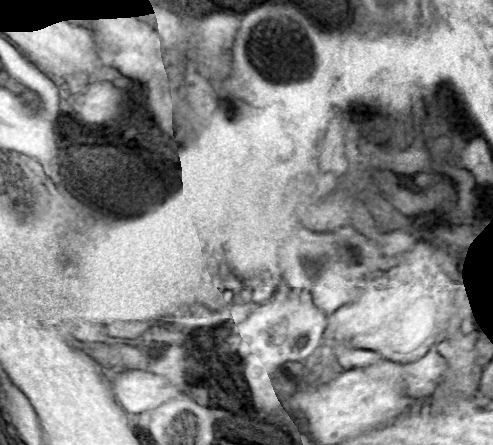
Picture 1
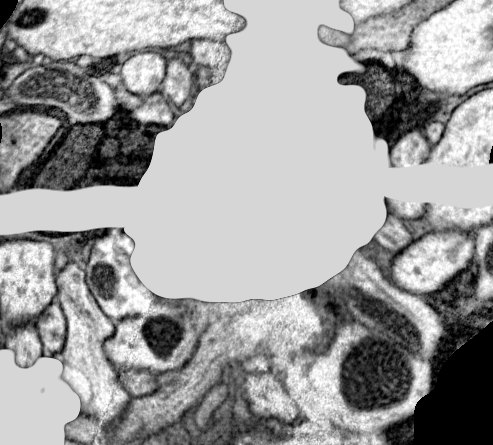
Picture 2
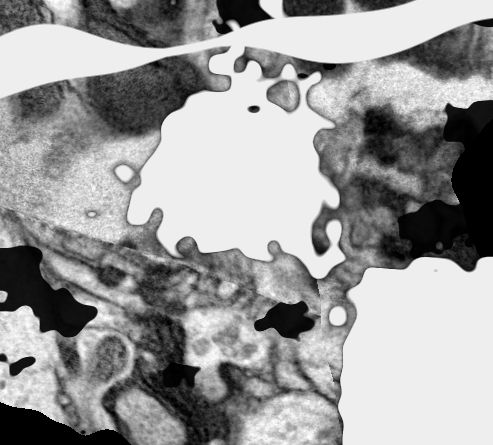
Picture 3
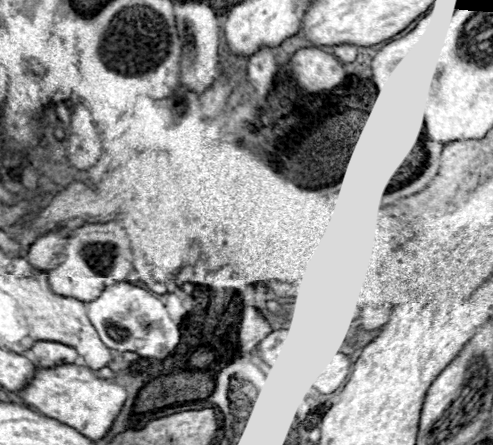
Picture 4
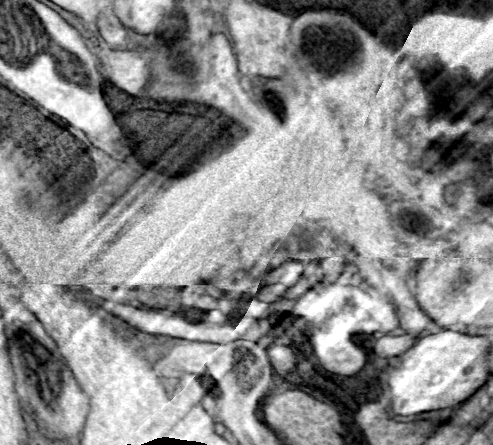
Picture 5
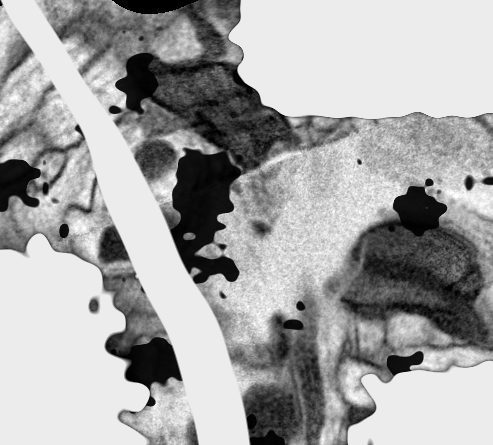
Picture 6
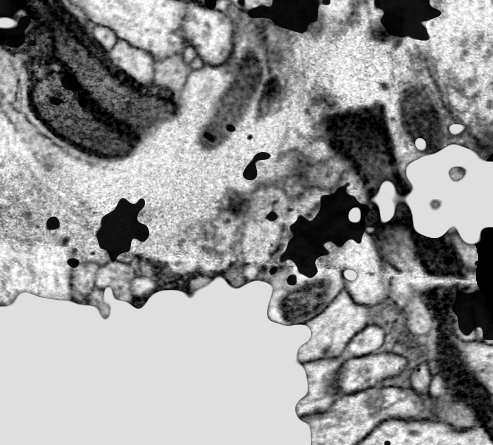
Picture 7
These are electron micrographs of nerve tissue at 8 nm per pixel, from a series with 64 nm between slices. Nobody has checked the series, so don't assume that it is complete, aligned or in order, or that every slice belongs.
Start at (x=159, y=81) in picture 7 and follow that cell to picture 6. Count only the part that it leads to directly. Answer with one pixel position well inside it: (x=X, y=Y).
(x=370, y=336)

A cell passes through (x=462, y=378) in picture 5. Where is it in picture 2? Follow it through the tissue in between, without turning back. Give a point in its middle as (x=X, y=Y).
(x=22, y=270)

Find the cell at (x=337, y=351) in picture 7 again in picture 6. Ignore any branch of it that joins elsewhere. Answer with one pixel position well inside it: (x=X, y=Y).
(x=38, y=213)

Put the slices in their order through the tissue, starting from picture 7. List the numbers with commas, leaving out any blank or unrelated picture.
7, 6, 2, 4, 1, 3, 5

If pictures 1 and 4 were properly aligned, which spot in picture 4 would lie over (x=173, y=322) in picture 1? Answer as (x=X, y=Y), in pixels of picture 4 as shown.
(x=247, y=283)

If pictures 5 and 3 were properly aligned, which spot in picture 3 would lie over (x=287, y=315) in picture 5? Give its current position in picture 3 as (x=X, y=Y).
(x=168, y=323)

